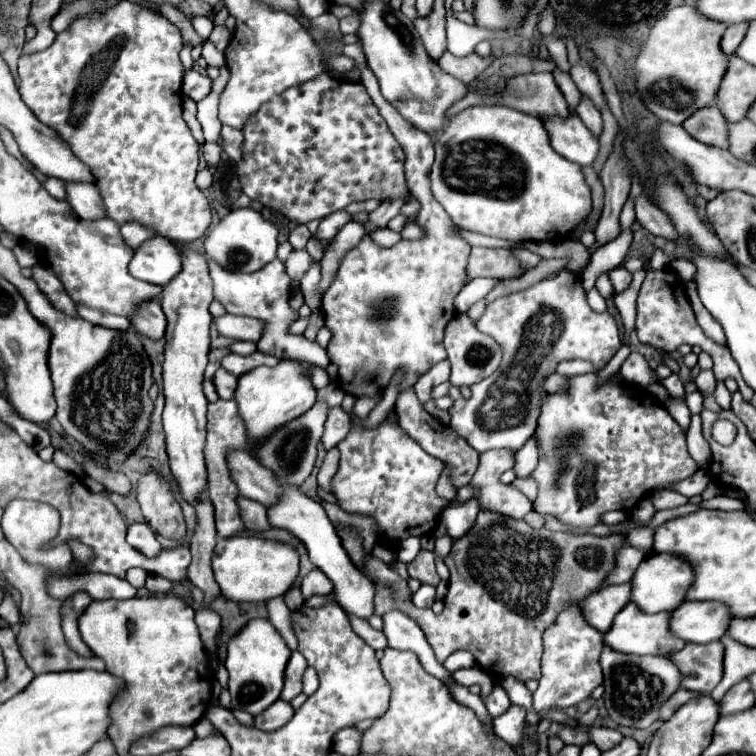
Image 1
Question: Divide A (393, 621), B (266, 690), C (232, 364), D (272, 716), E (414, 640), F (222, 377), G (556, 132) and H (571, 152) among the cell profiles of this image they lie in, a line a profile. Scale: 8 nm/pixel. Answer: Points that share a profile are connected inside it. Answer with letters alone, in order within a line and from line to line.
A E
B
C
D
F
G H

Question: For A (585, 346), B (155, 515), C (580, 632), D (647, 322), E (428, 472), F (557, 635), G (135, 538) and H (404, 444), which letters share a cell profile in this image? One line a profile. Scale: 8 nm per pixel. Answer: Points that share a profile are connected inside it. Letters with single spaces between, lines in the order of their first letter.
A
B
C F
D
E H
G

